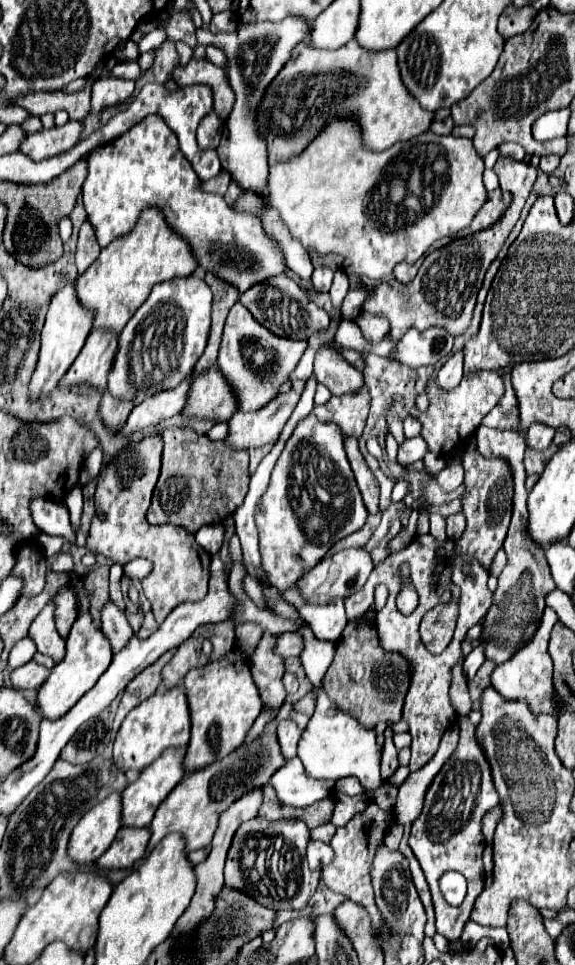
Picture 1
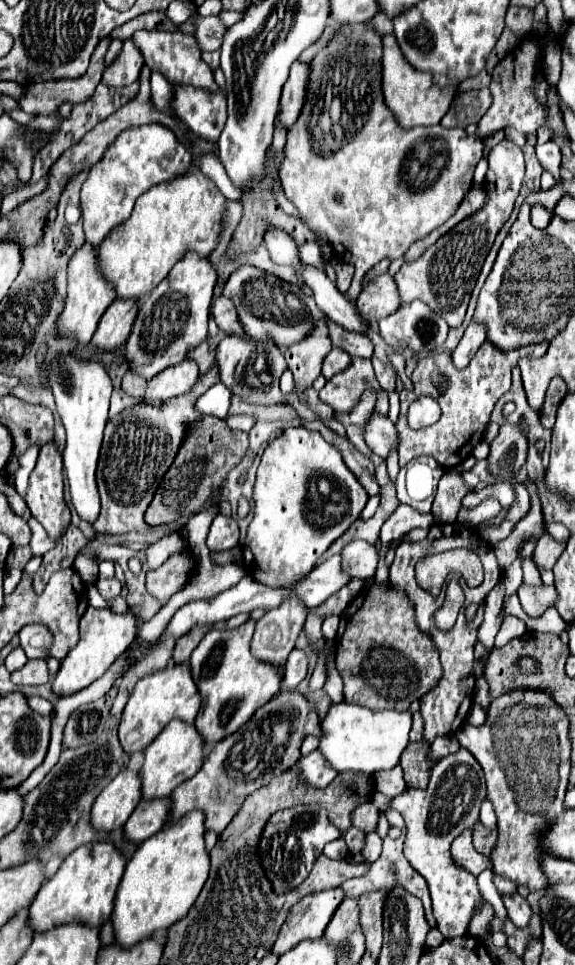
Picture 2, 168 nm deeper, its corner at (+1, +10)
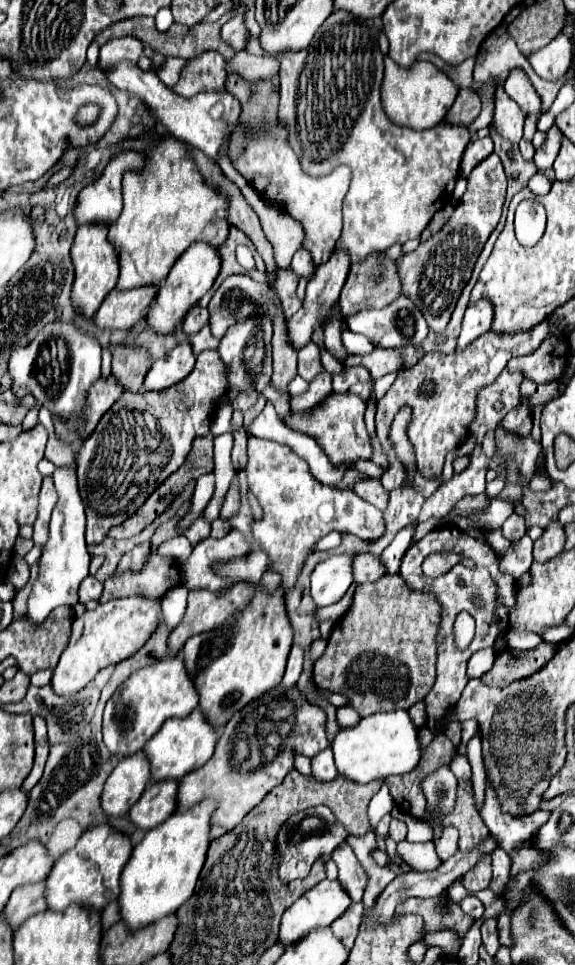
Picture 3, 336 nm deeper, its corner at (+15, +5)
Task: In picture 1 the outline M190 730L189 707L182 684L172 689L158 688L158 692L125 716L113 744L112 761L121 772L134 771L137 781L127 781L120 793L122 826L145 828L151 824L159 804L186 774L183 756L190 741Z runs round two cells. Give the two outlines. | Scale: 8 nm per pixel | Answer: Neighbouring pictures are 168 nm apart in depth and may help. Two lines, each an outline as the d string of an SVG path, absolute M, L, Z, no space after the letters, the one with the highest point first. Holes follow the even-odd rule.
M182 684L172 689L158 688L154 693L135 707L121 723L113 744L112 761L121 772L133 775L142 773L158 757L171 748L186 748L190 741L190 715Z
M186 748L167 749L161 757L158 757L150 767L142 773L135 775L137 781L127 781L121 794L121 822L124 827L145 828L151 824L155 810L159 804L169 795L169 792L179 783L186 771L183 768L183 756Z

